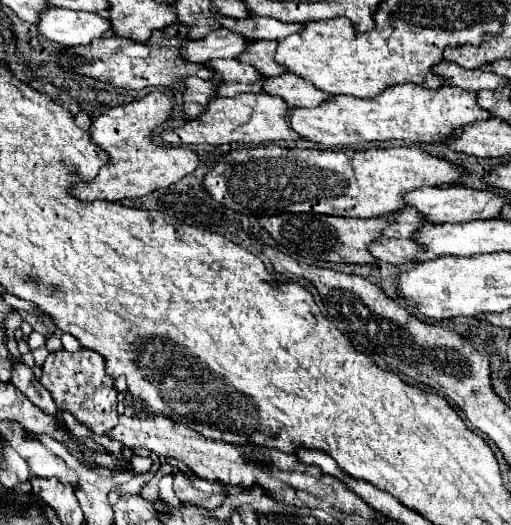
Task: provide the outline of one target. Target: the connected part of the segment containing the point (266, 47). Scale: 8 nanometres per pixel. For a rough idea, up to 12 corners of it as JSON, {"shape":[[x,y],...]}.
{"shape":[[253,40],[239,62],[265,76],[281,76],[285,68],[273,60],[277,42]]}

